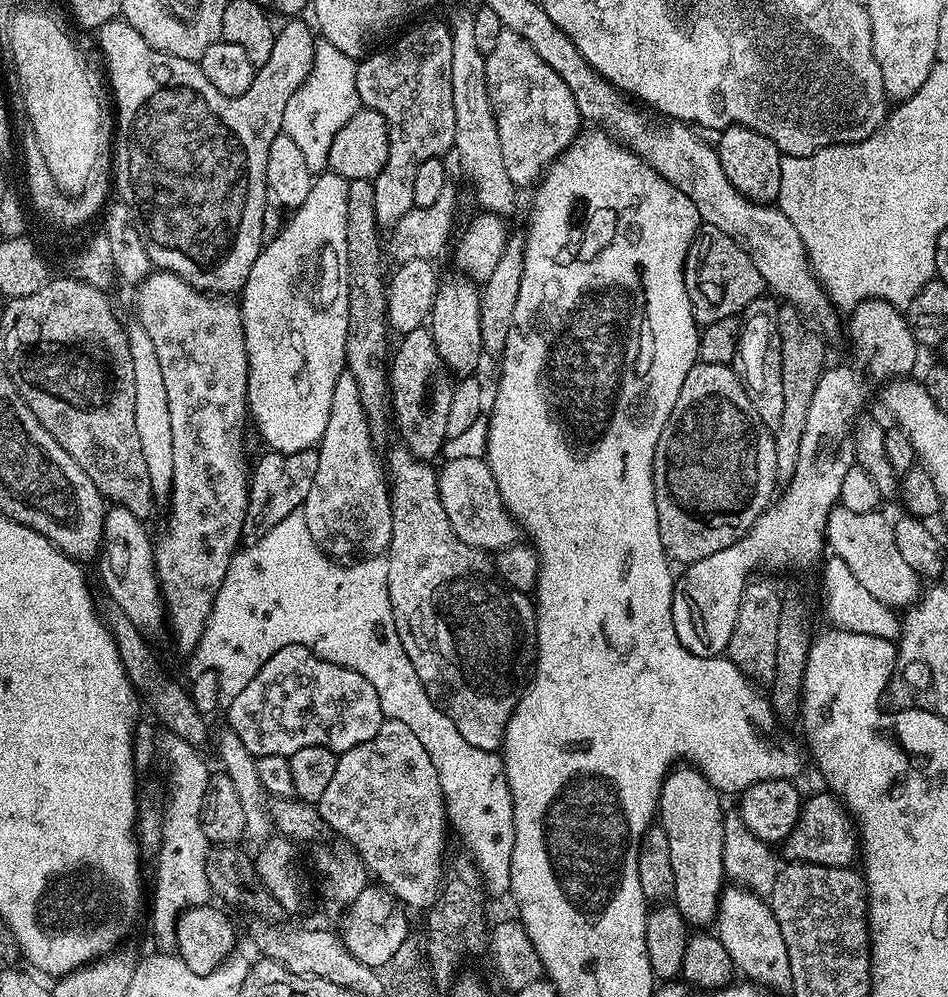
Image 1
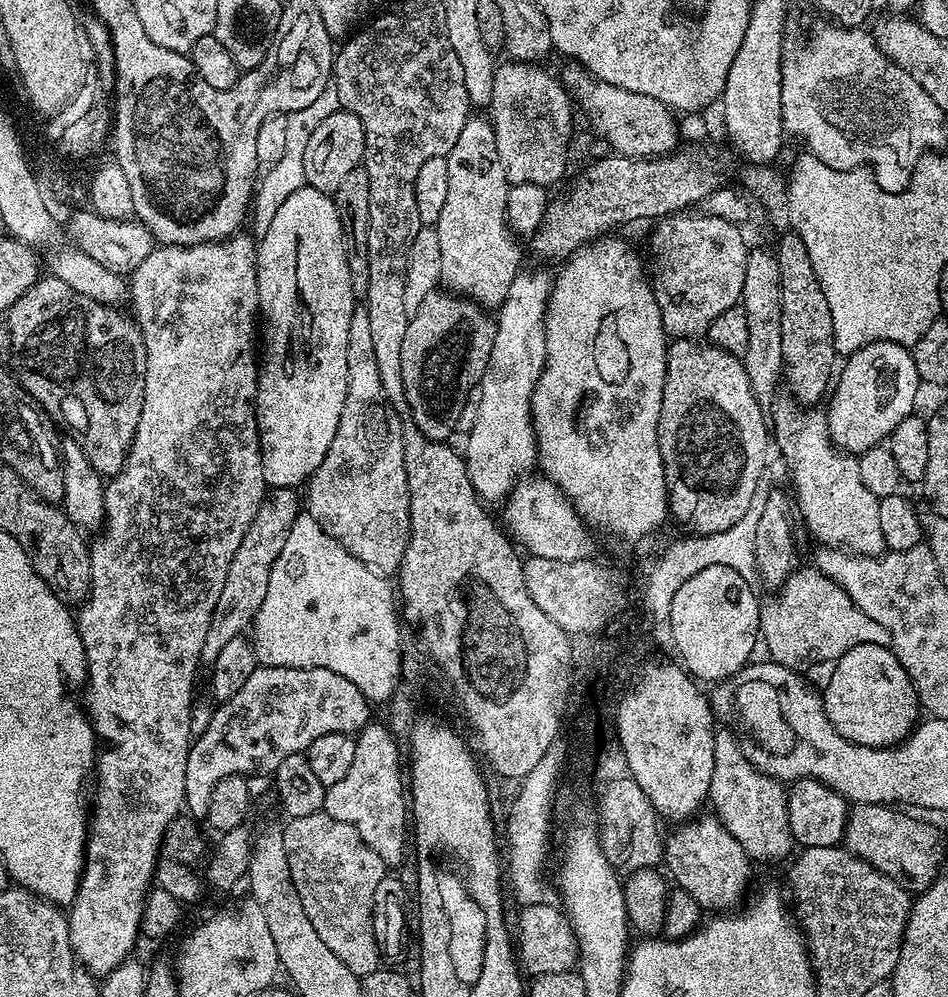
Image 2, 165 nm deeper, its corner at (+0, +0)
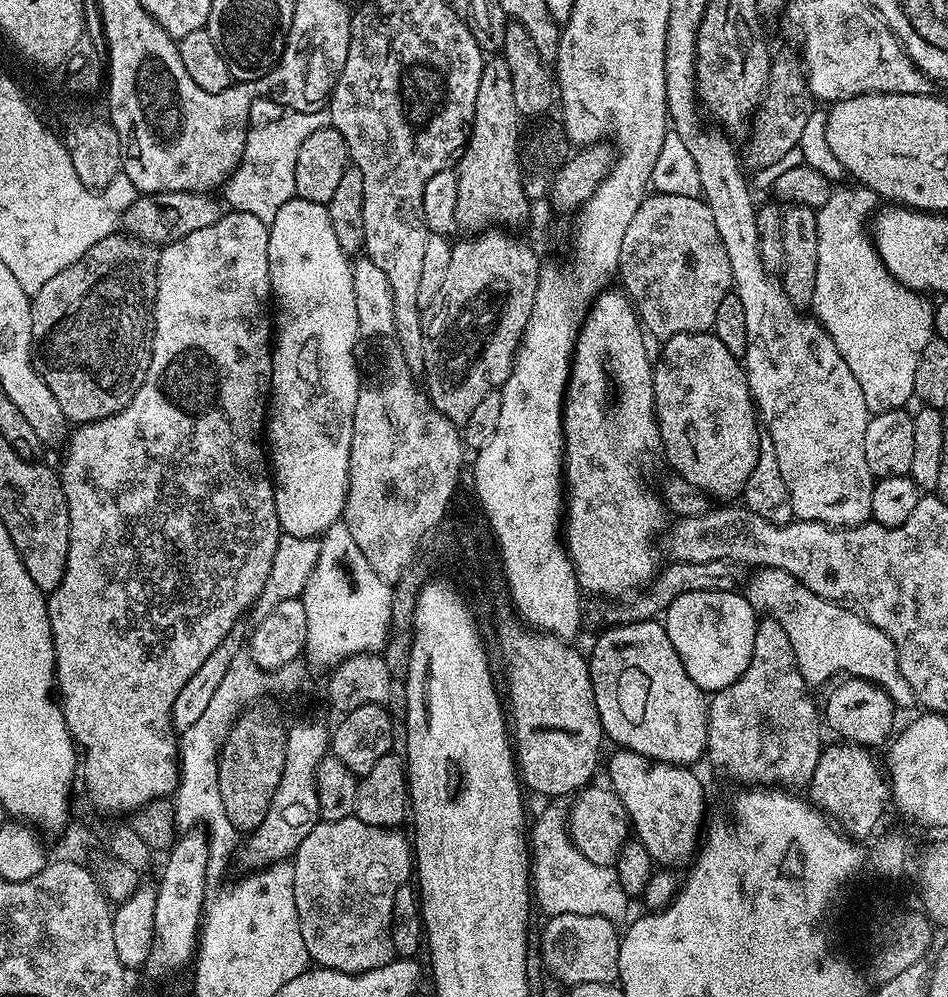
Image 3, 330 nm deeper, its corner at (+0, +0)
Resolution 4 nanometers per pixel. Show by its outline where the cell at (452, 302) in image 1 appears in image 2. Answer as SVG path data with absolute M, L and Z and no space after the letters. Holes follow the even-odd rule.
M484 114L469 115L454 150L449 152L450 183L442 214L434 227L442 245L443 287L473 300L485 310L499 309L510 294L510 282L522 271L520 244L508 227L509 182L506 166L498 158L498 142L491 119Z

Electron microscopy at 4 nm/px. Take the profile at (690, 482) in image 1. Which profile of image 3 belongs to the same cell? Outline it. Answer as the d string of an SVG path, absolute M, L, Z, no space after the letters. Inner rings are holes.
M709 330L706 332L683 332L674 334L669 340L663 341L660 357L657 355L652 370L652 381L654 382L654 402L656 403L656 425L660 427L660 448L666 459L672 463L672 468L679 479L690 482L690 486L698 486L698 490L707 492L709 497L721 496L721 501L728 502L731 496L739 497L746 486L746 478L750 476L750 470L754 468L754 462L758 460L760 453L760 438L762 435L761 425L758 423L756 406L752 402L752 395L748 389L748 376L744 373L743 363L722 346L716 333Z

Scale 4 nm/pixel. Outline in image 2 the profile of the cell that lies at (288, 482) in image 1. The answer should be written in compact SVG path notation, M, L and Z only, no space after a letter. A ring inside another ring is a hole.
M273 488L265 495L264 501L258 506L258 514L246 532L246 538L242 540L242 546L238 546L238 554L231 559L230 570L226 576L226 586L222 588L222 595L218 606L215 607L215 616L211 619L210 630L207 631L205 645L202 646L201 661L210 666L215 662L231 639L245 635L255 623L258 610L265 602L266 591L270 580L270 570L278 555L286 547L286 538L290 538L290 530L294 530L294 522L302 514L302 500L296 497L297 493L291 488Z

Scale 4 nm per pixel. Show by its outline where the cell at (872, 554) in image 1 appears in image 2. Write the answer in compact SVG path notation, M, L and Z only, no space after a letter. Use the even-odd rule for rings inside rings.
M791 398L785 400L785 404L777 403L771 409L770 424L775 439L777 436L784 443L784 460L796 491L794 504L800 507L800 516L809 534L817 540L817 545L825 548L838 548L853 556L881 555L885 547L878 527L880 502L862 486L857 457L840 451L833 444L828 436L827 415L819 407L801 407Z

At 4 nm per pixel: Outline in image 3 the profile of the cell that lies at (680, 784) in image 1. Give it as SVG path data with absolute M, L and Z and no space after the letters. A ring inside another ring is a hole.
M659 619L650 620L633 620L631 622L620 622L615 626L608 626L604 633L597 638L592 644L592 653L587 653L588 673L590 674L590 682L594 690L594 702L598 706L598 718L600 724L604 728L605 737L609 741L613 740L616 746L620 748L629 748L631 752L642 754L651 760L661 760L667 764L682 764L685 766L695 765L695 760L705 755L708 751L708 702L709 697L701 688L699 688L690 678L690 674L686 674L686 670L682 666L682 658L678 658L678 650L674 650L670 638L666 634L663 623Z

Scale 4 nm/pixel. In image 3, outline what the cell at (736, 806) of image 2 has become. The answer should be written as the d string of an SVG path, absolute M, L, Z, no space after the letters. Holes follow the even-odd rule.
M764 618L756 625L756 633L754 634L754 654L750 658L750 666L746 666L746 670L734 682L730 682L730 686L726 686L722 690L711 693L708 702L708 751L706 760L709 760L722 775L728 780L737 780L740 786L779 786L784 790L804 790L807 789L810 778L814 778L814 769L818 767L818 758L822 751L822 743L820 744L820 724L822 728L822 712L812 701L810 686L802 678L802 674L796 665L794 658L794 650L790 646L790 638L786 638L786 630L782 630L782 626L777 620Z

